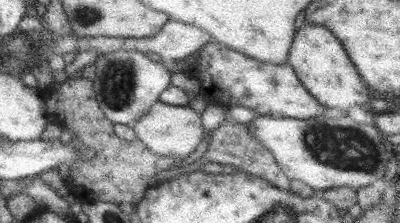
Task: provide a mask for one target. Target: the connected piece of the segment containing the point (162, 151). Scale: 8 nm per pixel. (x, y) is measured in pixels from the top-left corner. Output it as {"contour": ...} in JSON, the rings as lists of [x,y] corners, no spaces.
{"contour":[[[159,100],[152,109],[133,128],[138,138],[155,154],[173,159],[186,159],[191,156],[199,144],[206,138],[205,128],[201,122],[201,113],[187,106],[173,106]]]}

